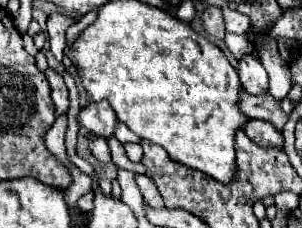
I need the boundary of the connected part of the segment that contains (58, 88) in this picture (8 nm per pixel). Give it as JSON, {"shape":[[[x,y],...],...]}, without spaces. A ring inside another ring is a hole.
{"shape":[[[52,69],[46,71],[46,77],[48,77],[48,83],[50,83],[50,87],[52,87],[52,101],[54,101],[54,105],[56,105],[56,117],[60,117],[60,115],[64,115],[64,113],[68,111],[68,107],[70,107],[68,89],[66,89],[66,85],[64,85],[62,75],[54,73]]]}

